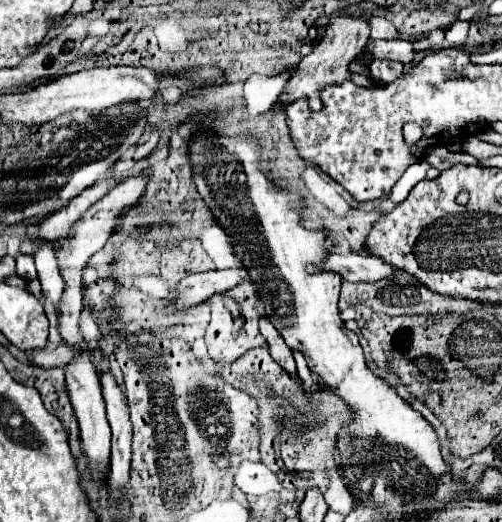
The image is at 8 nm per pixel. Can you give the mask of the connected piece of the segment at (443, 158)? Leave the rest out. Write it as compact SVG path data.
M432 147L432 149L428 149L428 153L426 153L424 159L432 167L436 167L440 171L454 167L456 163L466 163L466 165L476 165L478 163L472 155L468 155L468 153L452 153L446 147Z

